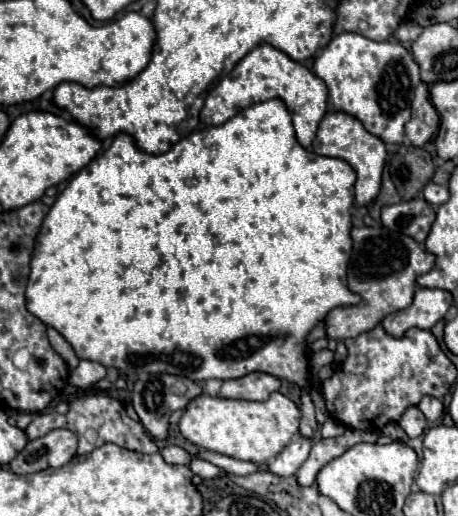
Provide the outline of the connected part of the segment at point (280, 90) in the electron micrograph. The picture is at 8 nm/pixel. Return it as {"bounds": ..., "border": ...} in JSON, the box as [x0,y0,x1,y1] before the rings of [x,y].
{"bounds":[201,43,327,151],"border":[[[267,43],[257,45],[253,51],[249,51],[235,65],[235,69],[231,73],[221,77],[215,83],[215,87],[209,89],[209,93],[205,97],[205,105],[201,109],[201,121],[205,125],[223,125],[225,121],[233,119],[239,111],[243,111],[255,103],[275,99],[275,97],[279,97],[287,105],[287,109],[293,117],[297,139],[309,151],[311,143],[315,139],[319,121],[327,113],[327,87],[307,67],[303,67],[301,63],[297,63],[289,55],[285,55],[281,49],[267,45]]]}

